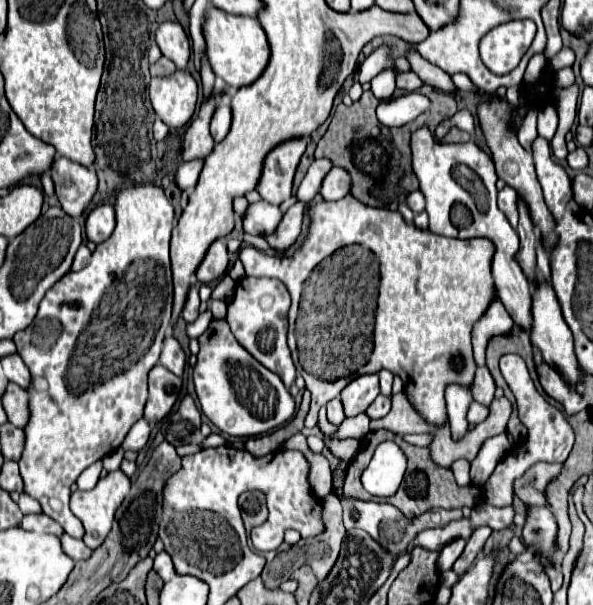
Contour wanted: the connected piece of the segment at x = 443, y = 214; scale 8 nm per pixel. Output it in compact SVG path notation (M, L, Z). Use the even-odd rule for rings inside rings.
M423 127L411 135L411 151L413 151L413 169L419 177L419 189L425 195L429 213L429 231L455 239L473 239L485 237L495 245L491 261L491 273L495 281L495 291L503 301L511 319L523 327L531 327L531 283L517 263L519 253L519 237L511 229L507 217L497 207L497 173L493 159L485 155L473 141L469 143L441 143L435 135ZM461 203L471 211L473 221L467 227L457 227L453 223L453 207Z

